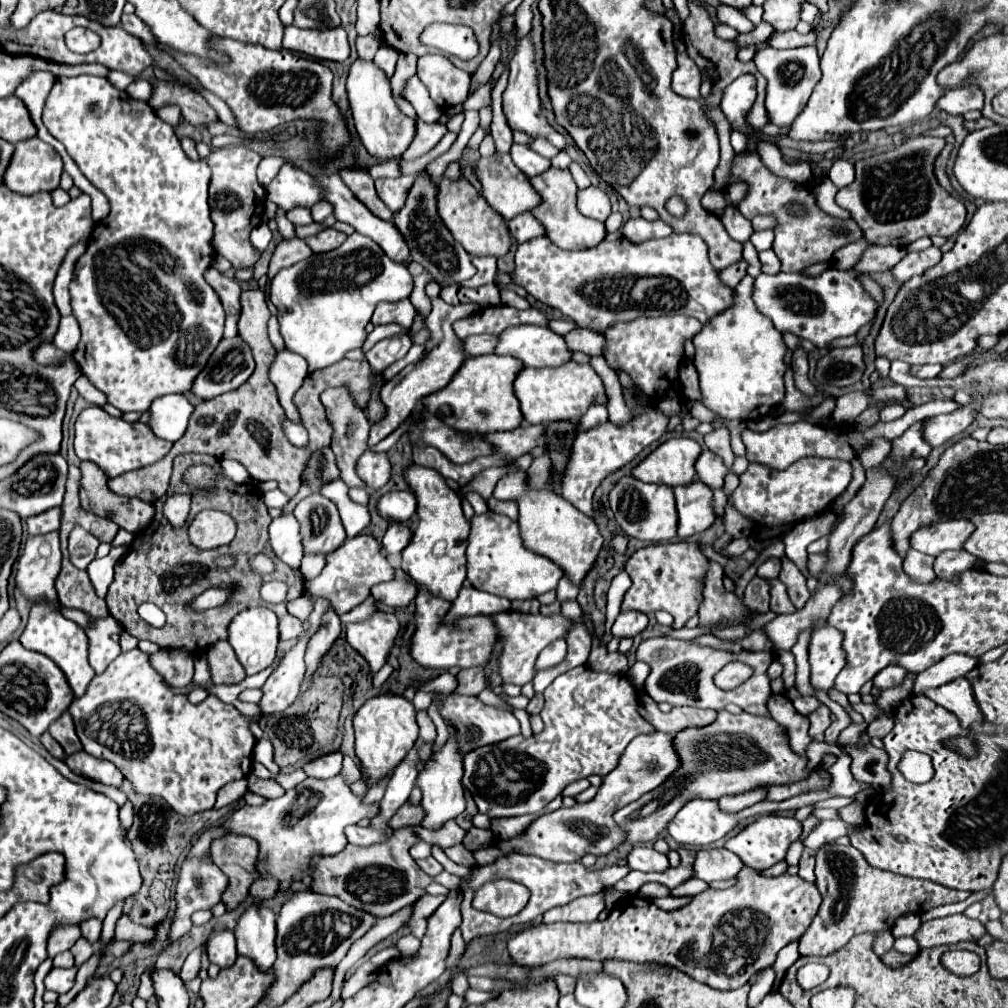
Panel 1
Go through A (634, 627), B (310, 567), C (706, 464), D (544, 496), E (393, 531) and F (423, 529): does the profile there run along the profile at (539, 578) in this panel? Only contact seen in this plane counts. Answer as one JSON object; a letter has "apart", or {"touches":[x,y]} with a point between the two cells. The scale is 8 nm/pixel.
{"A":"apart","B":"apart","C":"apart","D":{"touches":[537,552]},"E":"apart","F":{"touches":[466,549]}}

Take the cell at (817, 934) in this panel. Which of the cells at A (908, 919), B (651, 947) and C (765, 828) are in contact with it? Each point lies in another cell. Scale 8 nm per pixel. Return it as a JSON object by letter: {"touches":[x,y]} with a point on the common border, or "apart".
{"A":{"touches":[899,916]},"B":{"touches":[816,911]},"C":"apart"}

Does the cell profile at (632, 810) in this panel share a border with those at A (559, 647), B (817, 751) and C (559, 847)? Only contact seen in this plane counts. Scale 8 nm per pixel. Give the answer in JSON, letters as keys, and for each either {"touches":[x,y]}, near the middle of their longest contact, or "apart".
{"A":"apart","B":{"touches":[806,765]},"C":{"touches":[635,800]}}

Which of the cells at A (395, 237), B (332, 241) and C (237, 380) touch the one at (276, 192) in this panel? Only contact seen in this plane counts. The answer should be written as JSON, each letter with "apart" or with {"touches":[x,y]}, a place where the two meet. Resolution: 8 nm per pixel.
{"A":{"touches":[322,184]},"B":"apart","C":"apart"}

